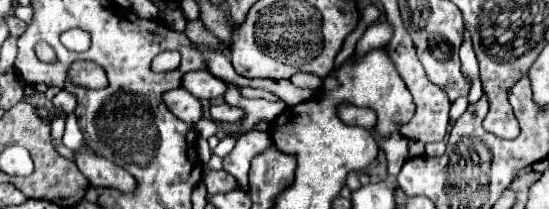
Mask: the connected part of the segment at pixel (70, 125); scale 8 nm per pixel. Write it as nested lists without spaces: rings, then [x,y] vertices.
[[[69,113],[69,115],[67,115],[65,133],[63,133],[63,143],[65,143],[69,149],[73,149],[73,151],[83,145],[83,135],[81,135],[81,129],[79,129],[79,125],[77,125],[75,113]]]

